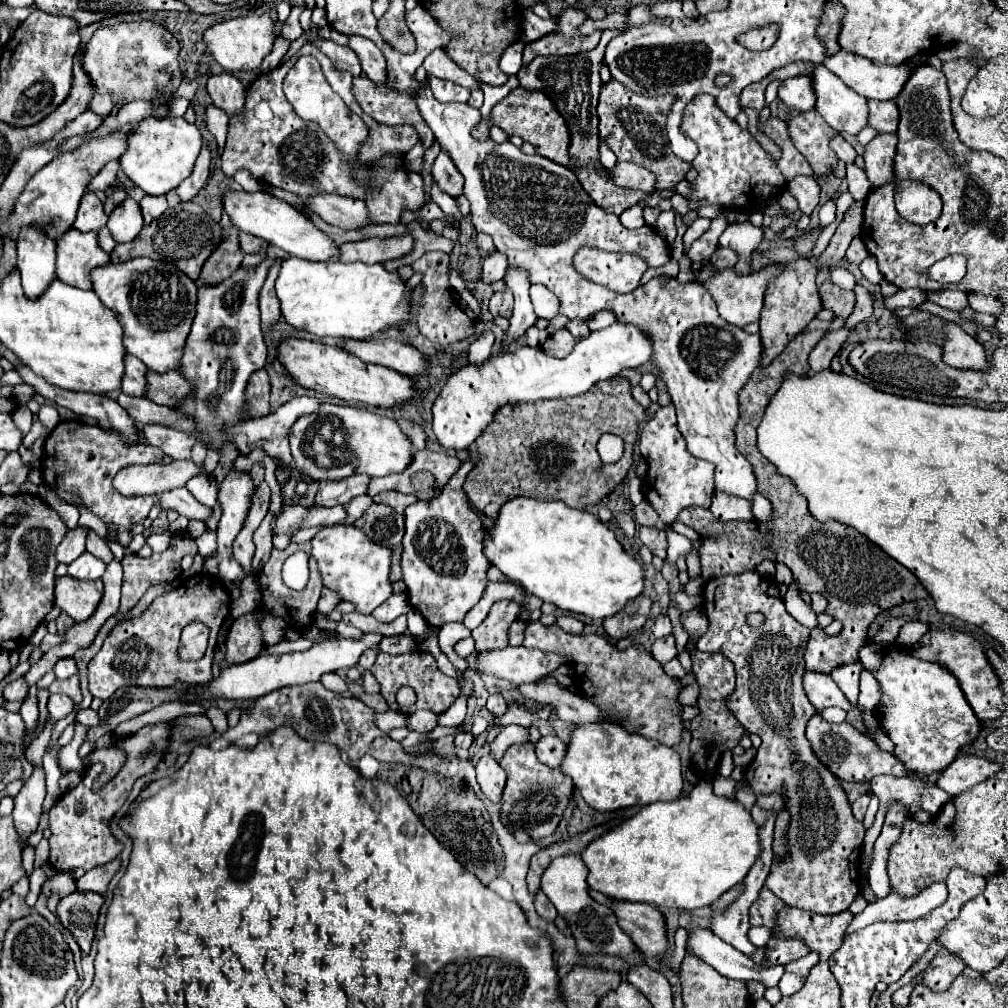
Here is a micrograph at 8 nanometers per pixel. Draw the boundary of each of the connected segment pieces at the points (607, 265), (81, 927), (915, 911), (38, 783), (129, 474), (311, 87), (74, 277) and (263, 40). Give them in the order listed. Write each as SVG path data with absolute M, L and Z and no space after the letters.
M582 246L572 264L584 278L614 292L636 290L642 274L648 270L648 264L642 256L604 252L592 246Z
M78 890L64 896L58 904L60 922L76 938L82 950L82 956L88 956L90 952L102 904L104 904L104 898L100 894L78 892Z
M934 882L928 888L924 888L916 896L900 896L898 892L890 892L884 900L878 900L874 904L868 904L864 912L856 914L850 926L846 928L846 934L852 934L876 920L916 920L920 916L926 916L932 908L936 908L940 902L944 902L948 896L944 882Z
M36 768L32 776L26 780L20 794L14 798L14 824L16 832L22 840L28 840L32 832L38 830L38 820L42 814L42 802L46 796L46 780L44 770Z
M178 460L170 464L124 468L124 472L116 474L114 484L116 490L124 496L142 496L150 492L186 486L186 482L198 474L204 474L204 466L198 466L192 460Z
M314 56L298 58L298 62L292 66L292 70L288 72L288 76L284 80L284 94L302 120L318 122L320 128L324 128L324 132L328 134L328 138L336 144L336 148L340 148L340 152L344 152L350 158L356 158L356 152L368 134L366 124L360 120L360 116L350 112L348 106L342 102L342 98L330 88L330 84L324 78L324 72Z
M74 228L56 244L56 274L68 286L92 290L90 272L110 262L110 256L100 248L96 232L78 232Z
M268 14L262 16L244 16L220 22L204 32L204 42L208 44L208 52L212 58L226 70L234 72L258 72L262 60L272 52L274 40L280 34L274 30L274 20Z

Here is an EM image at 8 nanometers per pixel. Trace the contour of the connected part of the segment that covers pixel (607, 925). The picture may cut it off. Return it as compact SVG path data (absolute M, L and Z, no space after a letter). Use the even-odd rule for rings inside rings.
M580 854L558 856L548 864L548 868L542 874L542 892L556 906L558 914L568 920L572 936L576 938L576 944L584 954L590 954L590 952L630 954L630 952L634 952L634 944L632 944L630 936L626 936L620 930L620 926L616 924L616 916L610 912L610 908L596 904L590 898L586 876L588 876L588 868L582 862Z

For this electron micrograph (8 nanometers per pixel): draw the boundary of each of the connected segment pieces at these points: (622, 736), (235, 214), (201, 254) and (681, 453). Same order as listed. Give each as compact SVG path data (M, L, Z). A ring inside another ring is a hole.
M584 724L572 732L568 754L562 762L562 772L574 780L584 802L598 812L614 812L630 806L646 806L656 800L678 800L682 796L684 778L680 768L680 756L674 748L656 744L640 734L624 730L620 724Z
M228 192L224 196L224 210L228 212L230 220L248 234L254 234L282 250L286 250L290 256L312 260L312 262L326 262L336 260L340 256L340 246L334 244L334 240L324 234L320 228L316 228L302 212L298 212L294 206L290 206L286 200L280 200L268 192Z
M188 202L188 204L178 204L174 208L168 208L164 214L164 220L154 220L150 224L146 224L150 228L142 228L142 232L136 236L136 240L128 242L128 244L116 244L112 250L112 262L126 262L132 260L136 256L146 256L152 260L172 260L176 262L176 266L192 280L198 280L202 264L210 258L210 254L218 248L218 244L222 242L222 226L220 222L214 222L200 204ZM210 226L210 228L208 228ZM208 232L208 240L206 234Z
M672 404L658 408L654 416L644 424L640 436L640 452L648 464L648 474L642 484L644 498L656 510L656 514L666 526L670 526L676 520L682 508L688 506L710 508L710 500L714 496L714 464L700 460L688 452L686 440L682 438L676 426L676 412Z

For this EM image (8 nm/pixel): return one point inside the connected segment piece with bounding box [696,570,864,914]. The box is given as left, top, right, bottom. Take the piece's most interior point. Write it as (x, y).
(822, 875)

